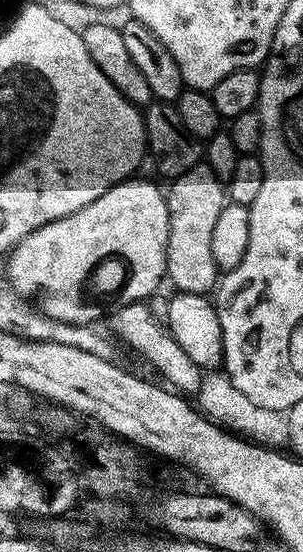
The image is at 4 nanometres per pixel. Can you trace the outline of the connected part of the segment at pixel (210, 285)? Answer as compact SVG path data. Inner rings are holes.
M199 165L173 180L169 187L165 192L168 205L166 279L175 292L209 296L220 279L216 261L212 261L212 232L220 218L220 209L228 202L223 180L208 165Z

